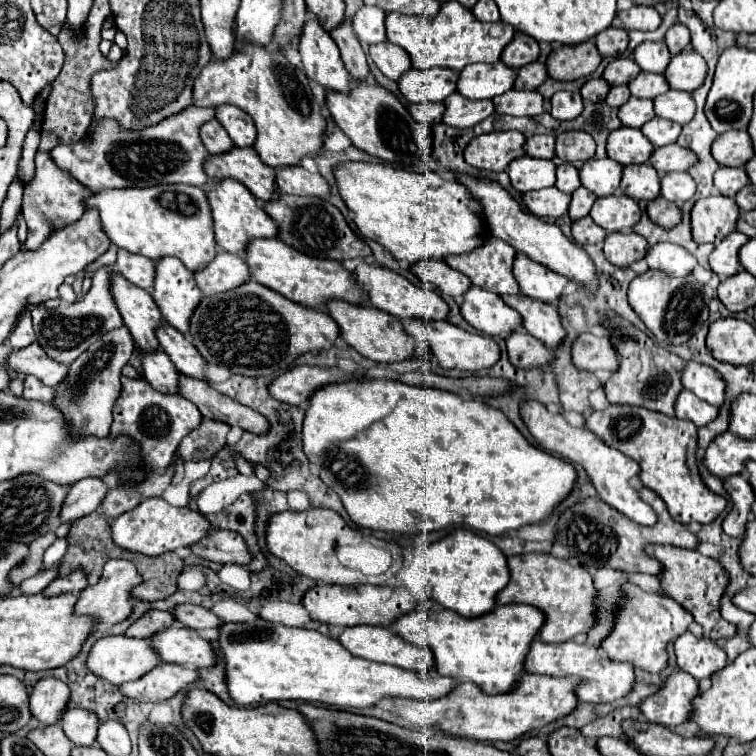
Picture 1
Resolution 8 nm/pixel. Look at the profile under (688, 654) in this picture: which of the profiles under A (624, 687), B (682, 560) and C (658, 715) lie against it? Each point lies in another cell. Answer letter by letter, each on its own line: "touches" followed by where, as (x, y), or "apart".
A: apart
B: touches (710, 639)
C: touches (689, 674)

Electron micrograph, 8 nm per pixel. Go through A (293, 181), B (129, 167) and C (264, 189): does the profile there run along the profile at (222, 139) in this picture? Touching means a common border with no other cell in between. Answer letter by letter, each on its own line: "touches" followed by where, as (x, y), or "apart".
A: apart
B: touches (201, 137)
C: touches (222, 152)

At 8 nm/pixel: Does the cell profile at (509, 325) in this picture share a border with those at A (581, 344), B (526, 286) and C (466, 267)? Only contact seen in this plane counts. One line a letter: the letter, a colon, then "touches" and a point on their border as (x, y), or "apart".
A: apart
B: apart
C: touches (487, 290)

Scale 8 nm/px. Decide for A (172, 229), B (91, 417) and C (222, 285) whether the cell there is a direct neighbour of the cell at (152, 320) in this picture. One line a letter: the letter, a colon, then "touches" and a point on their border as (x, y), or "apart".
A: apart
B: touches (131, 335)
C: apart

